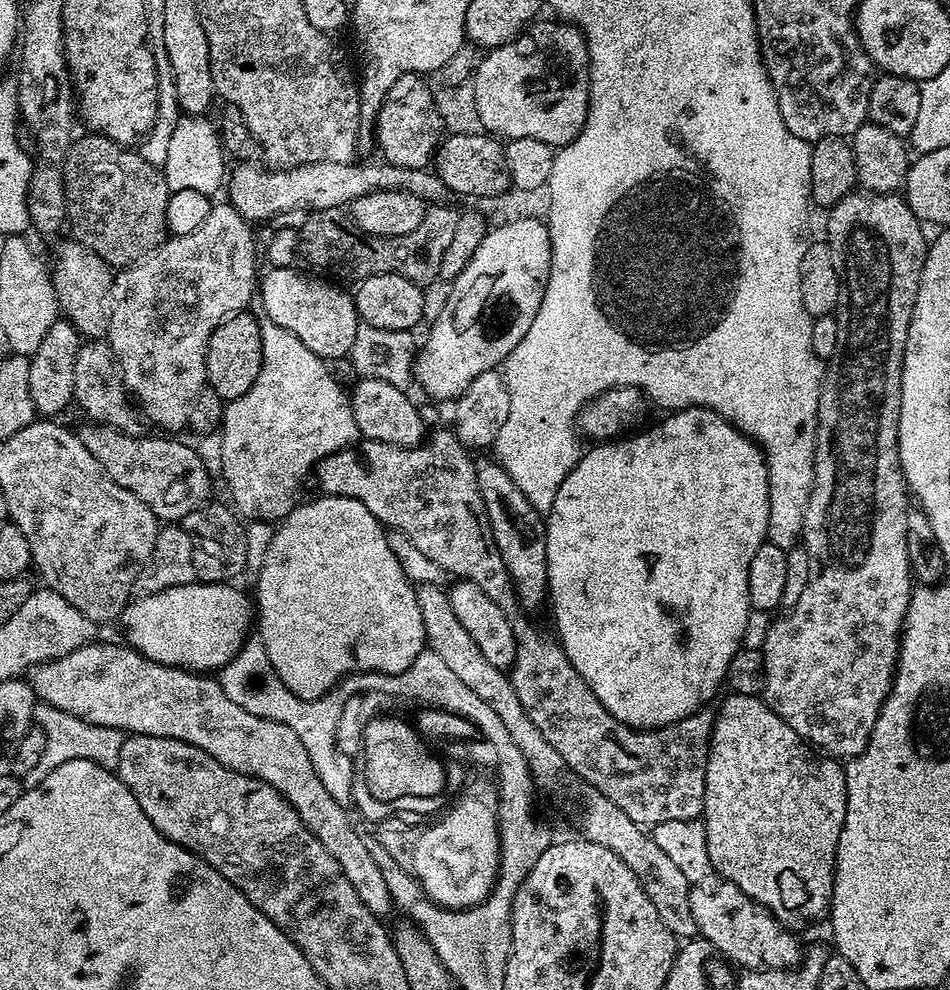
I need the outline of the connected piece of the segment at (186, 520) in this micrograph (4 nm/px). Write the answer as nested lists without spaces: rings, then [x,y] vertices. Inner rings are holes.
[[[209,502],[186,514],[182,521],[186,534],[190,534],[196,580],[205,584],[235,581],[235,576],[242,575],[248,564],[248,532],[244,529],[245,521],[225,504]]]

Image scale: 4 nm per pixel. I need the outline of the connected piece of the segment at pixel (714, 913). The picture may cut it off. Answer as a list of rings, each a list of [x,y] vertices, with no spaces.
[[[709,874],[689,887],[688,905],[697,933],[707,939],[717,953],[721,952],[725,961],[741,964],[744,970],[793,969],[799,965],[802,944],[796,941],[797,933],[774,919],[761,904],[754,903],[734,882]]]

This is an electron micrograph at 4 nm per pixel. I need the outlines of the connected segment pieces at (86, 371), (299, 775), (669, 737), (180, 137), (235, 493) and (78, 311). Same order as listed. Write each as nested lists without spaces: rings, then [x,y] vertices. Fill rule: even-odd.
[[[81,343],[80,353],[74,362],[74,400],[77,405],[80,403],[80,408],[88,415],[89,421],[107,424],[109,428],[115,428],[118,432],[127,432],[130,436],[141,435],[141,417],[130,399],[128,389],[124,387],[120,369],[116,360],[110,355],[107,343]]]
[[[93,642],[66,654],[57,660],[48,660],[33,668],[30,683],[37,697],[43,703],[54,706],[66,714],[74,714],[74,718],[82,718],[82,722],[90,722],[94,726],[110,726],[125,734],[137,736],[157,736],[158,738],[174,738],[178,742],[186,742],[198,746],[198,750],[206,750],[210,758],[222,762],[230,770],[238,770],[247,776],[266,781],[278,794],[285,796],[290,806],[302,818],[302,822],[334,854],[338,866],[346,874],[346,878],[354,886],[358,898],[378,917],[387,917],[394,905],[390,898],[390,890],[386,886],[386,878],[382,878],[382,870],[378,870],[378,862],[370,858],[366,850],[366,842],[361,833],[352,829],[353,817],[342,810],[342,806],[322,786],[322,778],[314,770],[310,762],[310,754],[306,746],[298,738],[290,726],[277,720],[267,720],[258,714],[250,714],[250,710],[242,710],[238,702],[230,702],[222,690],[219,679],[208,674],[197,674],[187,668],[167,668],[153,660],[147,660],[135,648],[123,643],[100,644]]]
[[[524,616],[515,617],[512,620],[512,626],[517,644],[517,652],[514,654],[513,664],[510,669],[514,694],[518,694],[518,702],[522,702],[522,710],[526,710],[526,714],[530,716],[530,722],[534,722],[534,726],[538,726],[538,730],[542,730],[542,738],[546,738],[546,742],[550,742],[550,746],[554,746],[554,750],[558,750],[558,754],[562,754],[569,773],[576,775],[577,772],[588,783],[587,787],[591,791],[600,792],[606,798],[610,798],[610,802],[614,802],[614,806],[618,806],[618,810],[623,810],[629,818],[634,818],[634,822],[641,826],[651,826],[662,822],[670,822],[671,820],[701,819],[704,811],[706,762],[708,761],[708,747],[712,737],[713,713],[711,711],[708,713],[708,710],[701,710],[693,716],[688,716],[685,720],[679,720],[676,724],[667,724],[661,728],[631,728],[629,724],[623,724],[621,720],[614,718],[614,714],[610,714],[606,710],[606,706],[602,706],[602,702],[598,702],[594,690],[590,690],[590,686],[586,686],[586,682],[578,674],[578,670],[574,670],[574,666],[566,658],[564,647],[551,631],[548,631],[549,633],[543,632],[538,625],[531,624]]]
[[[186,114],[173,123],[170,142],[164,145],[166,154],[164,156],[163,153],[162,156],[162,171],[169,193],[196,190],[210,198],[221,186],[223,189],[228,174],[228,162],[215,125],[212,126],[206,121],[203,117],[191,117]]]
[[[253,299],[250,312],[256,317],[262,334],[262,366],[258,370],[258,378],[254,378],[254,386],[250,386],[242,398],[225,403],[223,427],[219,430],[222,436],[222,480],[228,483],[231,503],[241,517],[249,521],[279,522],[298,503],[296,491],[300,488],[300,479],[307,472],[309,475],[327,456],[353,447],[358,433],[349,393],[340,389],[325,360],[306,350],[306,346],[302,346],[290,330],[282,330],[282,326],[266,314],[266,306],[262,306],[260,299]]]
[[[68,238],[56,256],[56,265],[51,265],[50,275],[56,301],[60,304],[63,319],[71,322],[84,338],[100,338],[108,330],[109,300],[112,294],[114,269],[98,254],[86,250],[86,246],[77,244]]]

